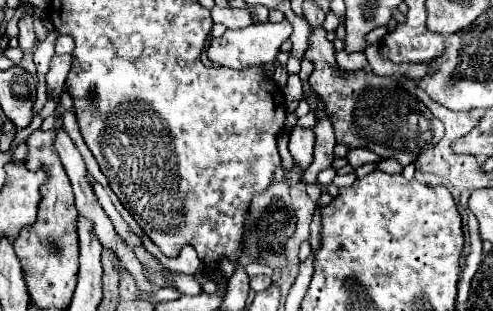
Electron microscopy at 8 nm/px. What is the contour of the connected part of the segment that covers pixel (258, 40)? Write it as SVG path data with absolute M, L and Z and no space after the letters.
M283 19L281 23L257 23L257 25L249 25L243 29L227 29L223 33L223 37L219 39L211 39L209 47L207 47L207 57L215 63L215 65L223 65L223 67L231 67L231 69L245 69L245 67L253 67L253 65L263 65L263 63L271 63L283 41L287 41L293 33L293 25L289 19Z

